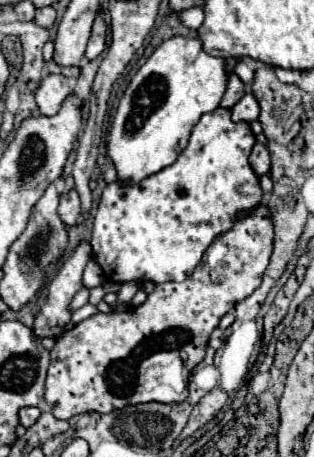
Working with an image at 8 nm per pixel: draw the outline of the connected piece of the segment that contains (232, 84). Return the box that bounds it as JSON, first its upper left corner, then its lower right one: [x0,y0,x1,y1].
[221,59,243,109]

